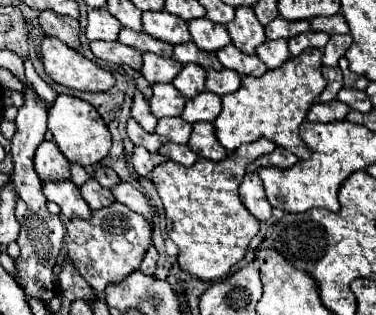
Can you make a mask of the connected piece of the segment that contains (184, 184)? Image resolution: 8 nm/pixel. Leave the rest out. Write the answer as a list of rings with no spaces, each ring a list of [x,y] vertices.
[[[256,139],[248,145],[240,145],[218,163],[198,159],[192,167],[184,167],[176,161],[166,161],[154,167],[150,179],[154,177],[154,187],[164,203],[168,237],[178,245],[178,263],[186,273],[192,273],[204,281],[222,279],[228,275],[230,267],[244,257],[250,239],[260,229],[260,223],[242,205],[238,187],[246,167],[260,155],[272,153],[274,149],[274,141]]]

